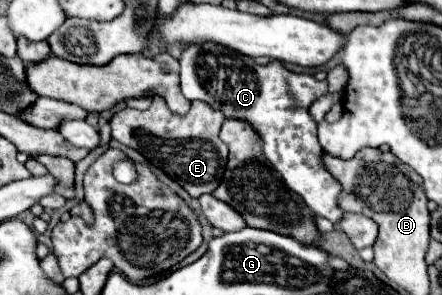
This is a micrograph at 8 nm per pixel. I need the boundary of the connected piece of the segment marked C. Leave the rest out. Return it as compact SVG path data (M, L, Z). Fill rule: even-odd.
M211 41L185 47L179 63L181 91L189 101L205 101L227 119L239 119L251 125L263 141L265 159L283 177L287 187L299 193L315 215L333 223L341 221L343 211L337 205L341 185L321 165L323 149L317 141L317 123L309 115L309 105L327 93L327 81L317 81L313 75L305 73L293 73L285 69L281 61L257 65L251 57Z

